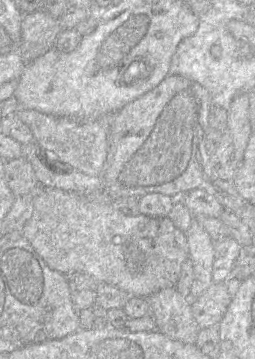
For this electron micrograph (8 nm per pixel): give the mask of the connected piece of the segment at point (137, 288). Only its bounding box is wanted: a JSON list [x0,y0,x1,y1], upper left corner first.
[23,186,189,299]

